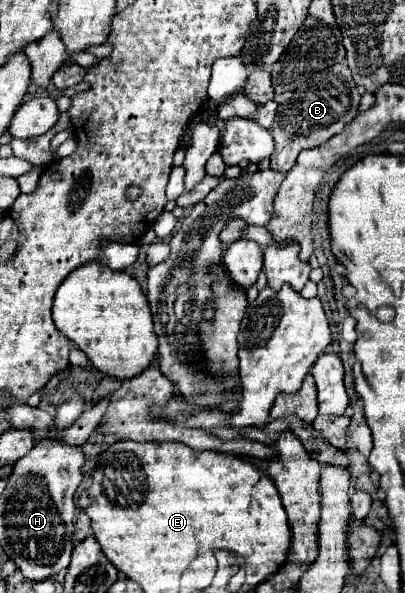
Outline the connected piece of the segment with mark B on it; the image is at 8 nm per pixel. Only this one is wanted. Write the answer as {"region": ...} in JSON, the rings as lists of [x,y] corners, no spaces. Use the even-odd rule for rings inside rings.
{"region":[[[333,65],[325,71],[319,71],[309,79],[307,89],[293,93],[289,101],[283,101],[277,109],[271,133],[275,139],[275,151],[271,155],[271,169],[287,173],[295,161],[297,155],[303,149],[313,149],[325,141],[329,141],[333,135],[341,133],[347,123],[351,123],[357,117],[359,109],[359,91],[353,83],[351,71],[347,65]]]}

